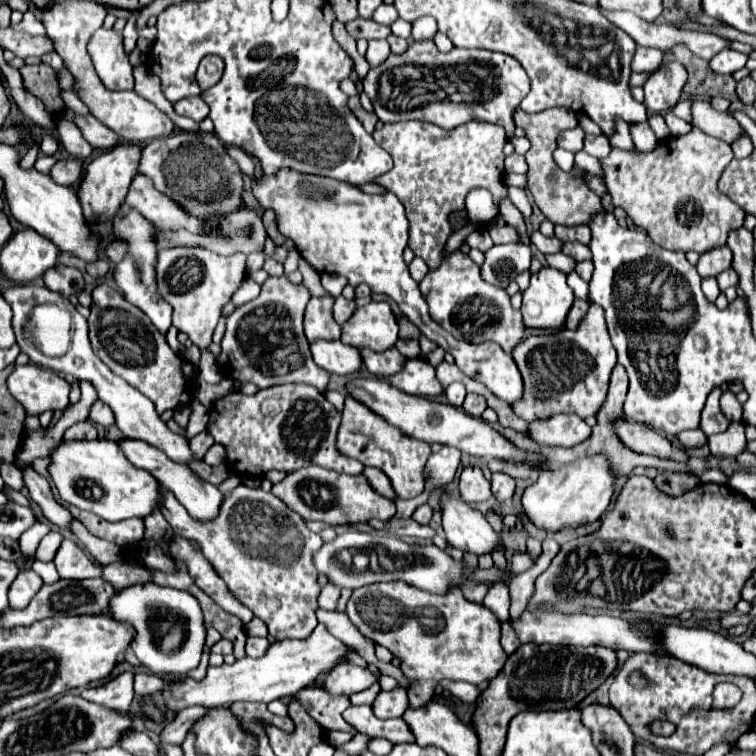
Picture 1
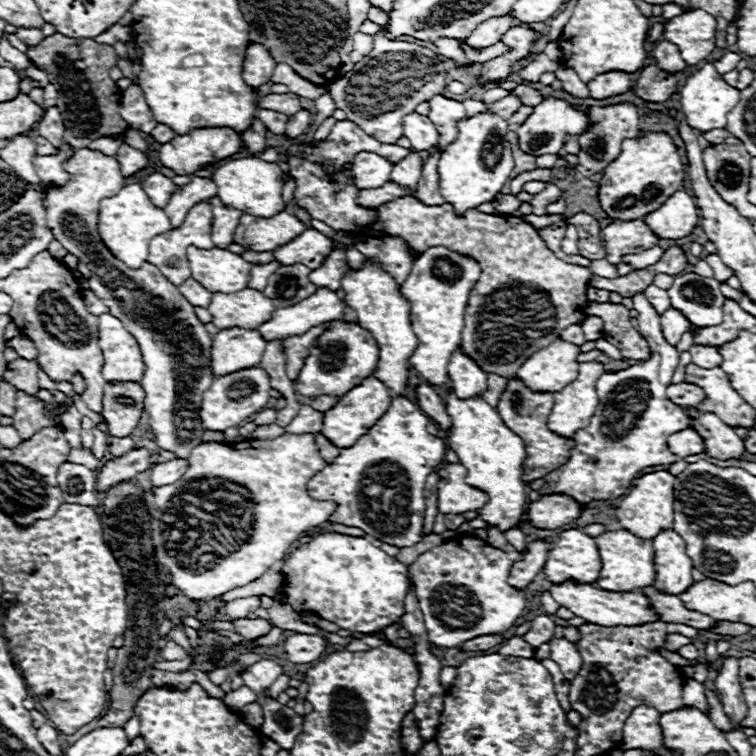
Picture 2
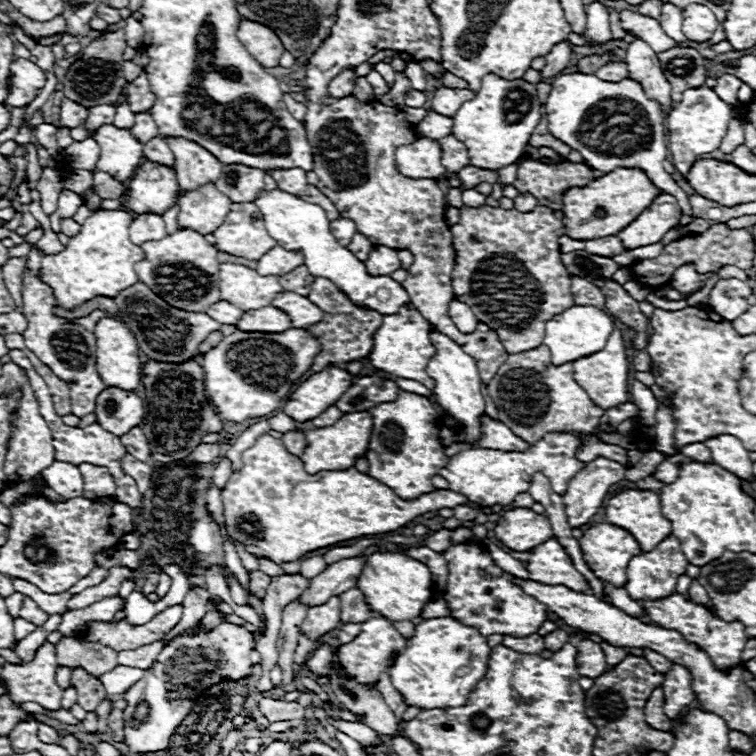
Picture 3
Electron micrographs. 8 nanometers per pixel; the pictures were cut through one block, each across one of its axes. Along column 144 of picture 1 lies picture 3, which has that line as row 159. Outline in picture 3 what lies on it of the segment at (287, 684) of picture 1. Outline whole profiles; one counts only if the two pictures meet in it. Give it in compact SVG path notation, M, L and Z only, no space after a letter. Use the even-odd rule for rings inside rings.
M700 86L686 90L682 102L678 102L666 118L666 132L668 132L666 138L668 138L668 150L672 154L672 164L684 178L692 168L692 164L696 162L696 156L718 150L722 138L726 136L730 120L732 120L730 106L722 102L712 88Z

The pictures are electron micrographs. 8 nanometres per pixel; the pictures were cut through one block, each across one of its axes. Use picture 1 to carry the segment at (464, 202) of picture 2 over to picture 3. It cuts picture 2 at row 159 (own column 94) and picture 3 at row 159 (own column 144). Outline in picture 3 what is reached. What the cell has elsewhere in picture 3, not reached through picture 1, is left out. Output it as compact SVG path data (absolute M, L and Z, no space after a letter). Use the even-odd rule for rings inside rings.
M488 74L482 80L482 88L478 90L476 98L464 102L460 110L454 114L452 134L460 142L466 142L470 150L470 164L482 168L502 168L516 162L522 156L524 146L528 144L534 128L540 122L540 100L536 86L516 78L504 80L496 74Z

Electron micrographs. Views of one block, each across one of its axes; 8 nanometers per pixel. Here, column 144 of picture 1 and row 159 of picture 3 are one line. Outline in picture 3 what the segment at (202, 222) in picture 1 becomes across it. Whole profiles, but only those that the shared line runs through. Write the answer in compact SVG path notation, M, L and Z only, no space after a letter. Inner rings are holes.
M164 138L164 140L174 152L176 176L184 192L194 190L206 182L218 180L218 174L222 172L222 162L218 162L218 158L214 158L208 150L186 138Z

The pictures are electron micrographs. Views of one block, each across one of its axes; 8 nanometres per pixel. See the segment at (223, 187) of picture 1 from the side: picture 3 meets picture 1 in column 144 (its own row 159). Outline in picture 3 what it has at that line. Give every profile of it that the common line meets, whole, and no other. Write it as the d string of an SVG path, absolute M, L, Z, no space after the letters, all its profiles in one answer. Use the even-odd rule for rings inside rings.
M152 138L144 144L144 158L150 162L158 162L164 166L174 166L174 154L162 138Z

